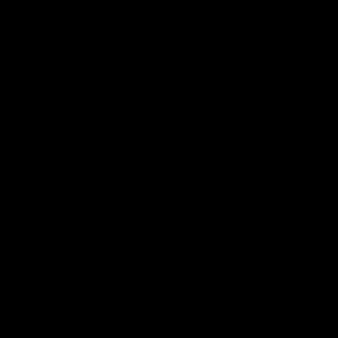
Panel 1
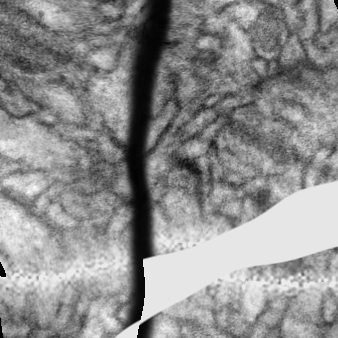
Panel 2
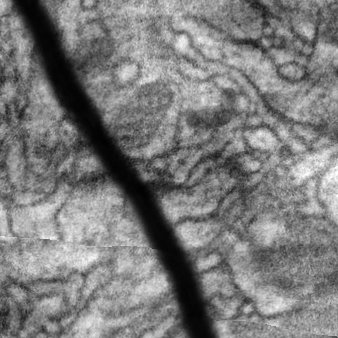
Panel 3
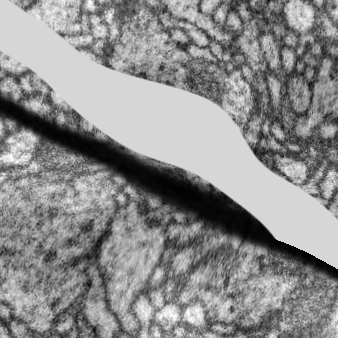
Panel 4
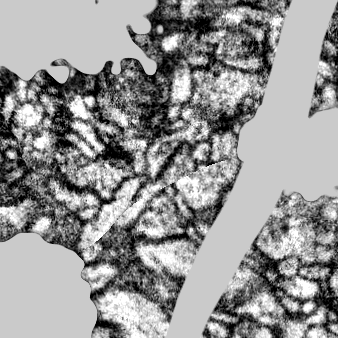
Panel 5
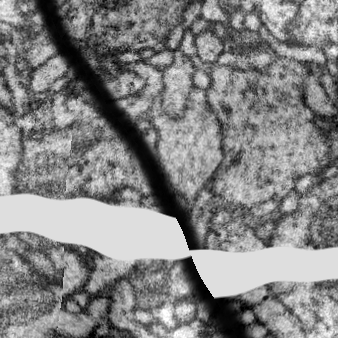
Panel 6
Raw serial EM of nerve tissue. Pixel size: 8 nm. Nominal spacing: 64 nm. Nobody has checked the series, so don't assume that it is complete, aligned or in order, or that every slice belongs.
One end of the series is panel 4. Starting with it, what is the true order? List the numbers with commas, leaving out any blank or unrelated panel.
4, 6, 2, 3, 5

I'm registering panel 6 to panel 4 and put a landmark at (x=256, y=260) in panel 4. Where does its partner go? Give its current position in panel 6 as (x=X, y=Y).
(x=105, y=137)

